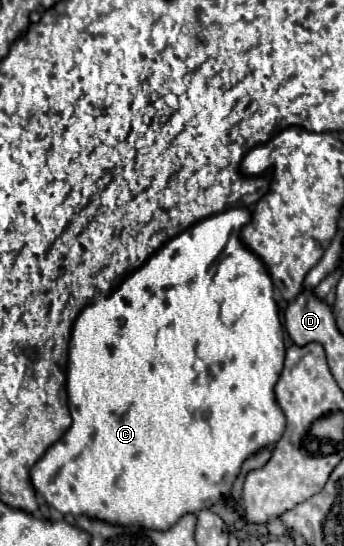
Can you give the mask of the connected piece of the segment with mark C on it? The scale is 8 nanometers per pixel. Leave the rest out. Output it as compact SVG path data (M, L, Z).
M232 208L224 214L196 222L196 226L184 230L176 238L168 240L160 250L156 250L156 254L152 254L152 258L148 258L148 262L140 270L130 274L110 296L88 304L76 318L70 338L66 382L72 426L56 444L46 450L46 454L30 470L30 478L36 490L46 498L50 506L54 506L64 516L92 514L92 518L104 518L106 522L124 522L148 526L152 530L168 530L168 526L176 524L176 518L198 512L202 508L210 508L212 504L220 502L230 492L242 462L266 444L274 444L280 440L286 418L276 402L274 386L284 366L286 348L282 338L282 324L278 318L278 306L274 300L272 278L266 272L264 262L240 240L240 230L250 222L250 218L252 212L248 208Z

